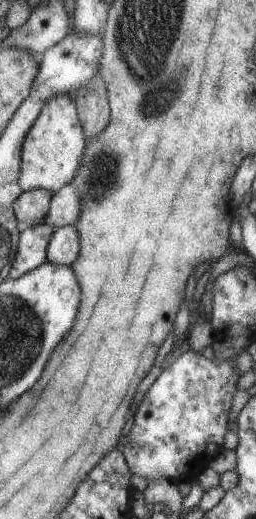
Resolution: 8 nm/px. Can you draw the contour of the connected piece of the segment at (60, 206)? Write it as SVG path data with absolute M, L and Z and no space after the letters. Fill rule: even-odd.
M68 183L54 195L44 223L57 227L75 225L82 209L79 192L72 183Z

